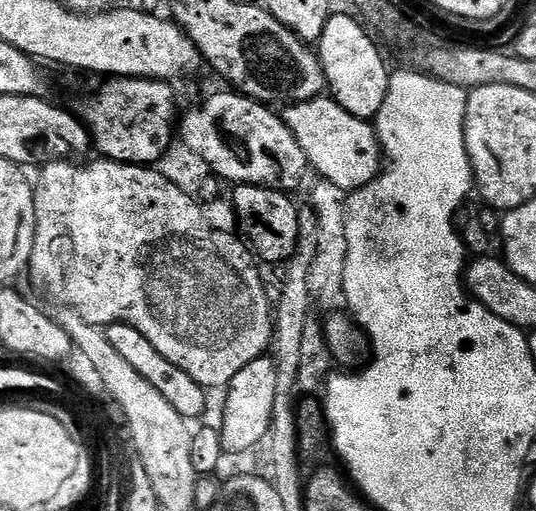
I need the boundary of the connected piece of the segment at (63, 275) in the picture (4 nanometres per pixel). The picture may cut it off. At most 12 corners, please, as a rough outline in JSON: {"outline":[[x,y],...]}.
{"outline":[[52,161],[28,277],[203,389],[271,348],[241,236],[157,168]]}

